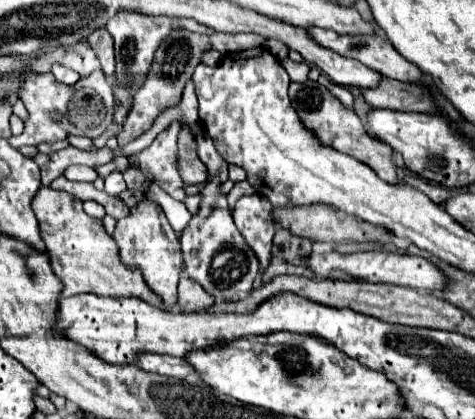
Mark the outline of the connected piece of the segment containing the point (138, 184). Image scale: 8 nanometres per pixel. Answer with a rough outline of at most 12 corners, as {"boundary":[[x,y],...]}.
{"boundary":[[136,167],[124,169],[128,189],[146,193],[150,181]]}

